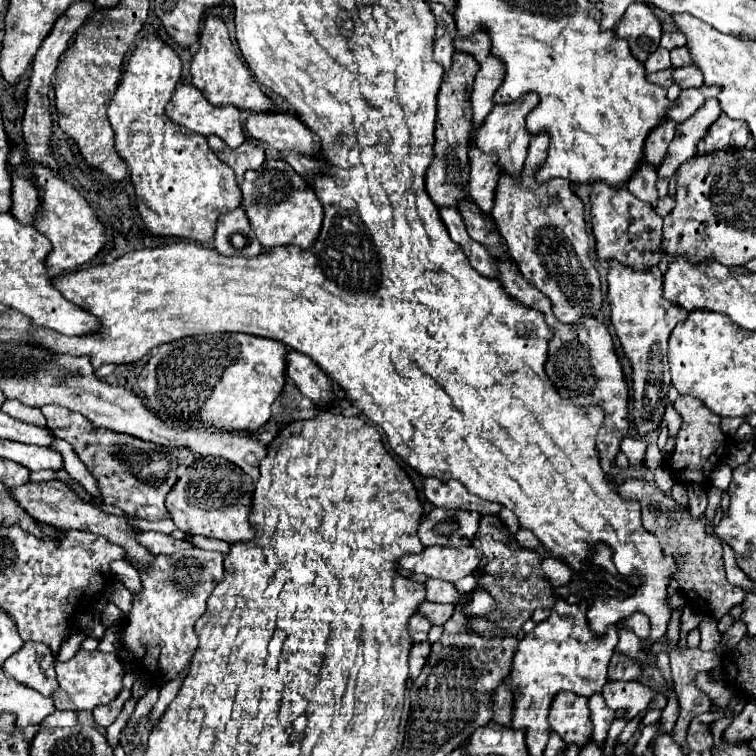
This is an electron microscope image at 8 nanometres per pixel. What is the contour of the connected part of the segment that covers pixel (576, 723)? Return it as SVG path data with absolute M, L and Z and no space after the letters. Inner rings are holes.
M559 692L551 702L549 724L565 744L585 746L593 732L587 698L573 692Z

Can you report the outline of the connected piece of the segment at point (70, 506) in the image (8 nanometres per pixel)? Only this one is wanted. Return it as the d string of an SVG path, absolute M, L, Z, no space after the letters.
M49 480L49 482L27 482L15 488L9 488L9 494L19 502L19 506L29 512L35 520L51 524L59 530L85 530L85 532L93 532L99 536L105 536L107 540L113 540L115 544L121 544L127 550L125 560L133 562L133 560L149 560L149 556L153 556L147 548L141 548L133 536L129 536L129 532L133 532L133 526L127 524L125 518L119 516L111 516L105 514L103 510L99 510L97 506L83 502L67 484L63 484L61 480Z

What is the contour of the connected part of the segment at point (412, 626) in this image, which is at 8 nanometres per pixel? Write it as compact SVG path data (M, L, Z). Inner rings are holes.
M421 612L413 614L411 620L409 620L409 636L413 642L425 642L427 640L427 634L431 630L431 622L427 616L423 616Z

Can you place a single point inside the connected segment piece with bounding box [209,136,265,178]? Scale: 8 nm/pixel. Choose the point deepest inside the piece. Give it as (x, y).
(248, 156)

